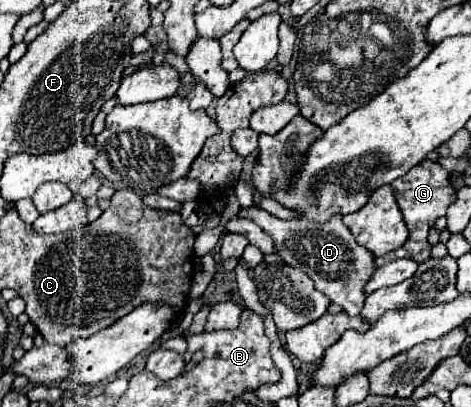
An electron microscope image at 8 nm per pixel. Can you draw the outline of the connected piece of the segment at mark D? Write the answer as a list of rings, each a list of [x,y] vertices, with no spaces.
[[[246,208],[238,212],[242,218],[250,218],[254,220],[268,236],[272,236],[274,246],[276,246],[276,254],[294,268],[300,268],[302,272],[306,272],[312,280],[316,290],[320,290],[322,294],[326,294],[332,302],[336,302],[338,306],[344,308],[344,312],[348,312],[350,316],[360,314],[362,304],[364,304],[364,286],[368,284],[370,276],[376,270],[374,264],[374,254],[356,244],[352,232],[348,230],[348,226],[342,222],[340,214],[334,214],[330,220],[326,222],[314,222],[314,220],[280,220],[276,216],[272,216],[270,212],[262,210],[262,208]]]

